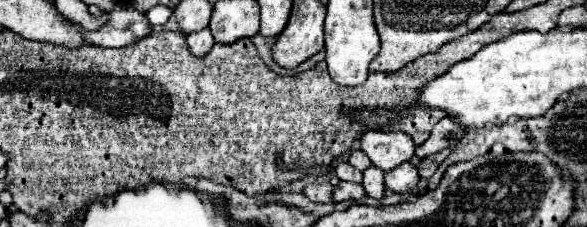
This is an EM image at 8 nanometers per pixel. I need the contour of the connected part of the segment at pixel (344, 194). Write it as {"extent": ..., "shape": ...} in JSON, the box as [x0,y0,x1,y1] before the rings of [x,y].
{"extent":[332,182,366,202],"shape":[[[340,182],[334,192],[332,192],[332,198],[334,202],[340,202],[340,200],[362,200],[366,196],[362,184],[354,184],[354,182]]]}

